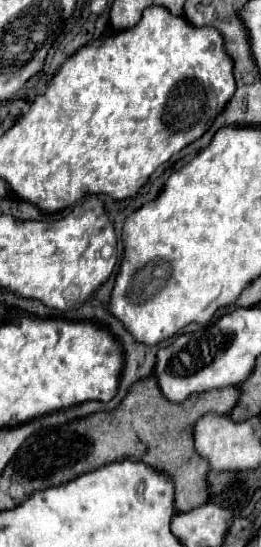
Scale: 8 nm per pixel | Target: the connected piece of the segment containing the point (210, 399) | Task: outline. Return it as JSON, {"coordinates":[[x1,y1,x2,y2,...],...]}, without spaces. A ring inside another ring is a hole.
{"coordinates":[[155,376,135,382,129,388,123,402,115,408,119,450,123,450,123,460,143,462,147,466,153,466,169,474,175,484,177,512,189,512,205,504,207,502,209,462,201,458,193,448,193,426,207,412,213,412,213,414,231,412,231,406,235,406,237,400,239,400,239,388,227,386,221,390,191,394,183,404,173,404,161,394],[179,438,181,438,181,450,179,450]]}

